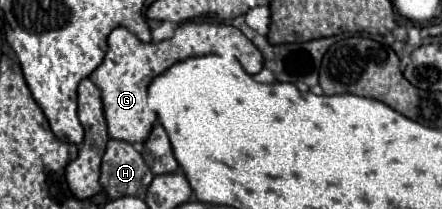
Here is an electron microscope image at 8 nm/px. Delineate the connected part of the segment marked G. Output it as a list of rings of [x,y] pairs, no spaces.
[[[185,23],[179,25],[175,29],[175,35],[163,43],[141,43],[129,29],[125,27],[117,27],[111,31],[109,35],[109,51],[107,57],[103,59],[103,63],[91,73],[91,81],[101,89],[101,99],[105,105],[105,117],[107,117],[107,127],[109,127],[109,137],[117,139],[117,141],[127,141],[127,143],[143,143],[147,139],[147,133],[151,133],[151,125],[157,121],[157,113],[147,105],[147,85],[151,85],[151,81],[159,75],[165,73],[171,65],[185,61],[187,57],[201,57],[207,53],[215,53],[215,55],[223,55],[223,51],[231,51],[237,61],[243,65],[243,69],[251,75],[259,73],[263,69],[263,55],[259,53],[259,49],[255,49],[255,45],[251,45],[251,41],[233,25],[211,25],[211,23]]]

